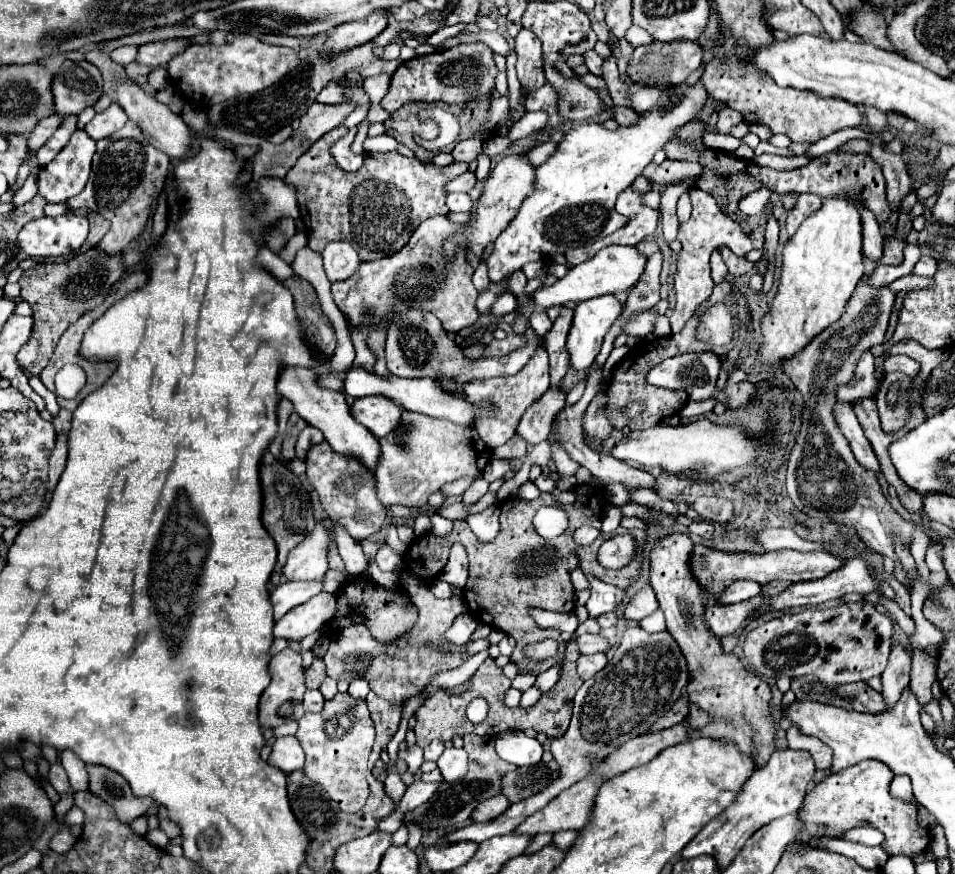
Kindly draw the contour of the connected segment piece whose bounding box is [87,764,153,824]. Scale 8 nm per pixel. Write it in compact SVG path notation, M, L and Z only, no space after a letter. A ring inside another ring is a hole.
M87 764L89 772L89 792L109 802L119 820L125 824L131 824L137 816L143 816L153 806L151 798L139 798L131 792L131 786L127 780L117 774L115 770L99 764Z

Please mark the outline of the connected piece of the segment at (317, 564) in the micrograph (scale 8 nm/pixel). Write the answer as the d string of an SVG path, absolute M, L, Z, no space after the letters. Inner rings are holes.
M317 524L311 536L287 554L283 576L287 580L321 580L327 570L327 546L331 542L329 526Z

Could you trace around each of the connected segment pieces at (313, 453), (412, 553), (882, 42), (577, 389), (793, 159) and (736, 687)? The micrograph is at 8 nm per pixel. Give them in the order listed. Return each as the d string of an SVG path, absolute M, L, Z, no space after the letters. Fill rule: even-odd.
M325 440L309 448L305 464L307 464L307 478L311 486L317 490L327 516L343 524L345 530L357 542L367 540L383 526L387 518L387 508L379 502L377 490L375 490L375 476L365 464L361 464L357 458L333 452L329 442Z
M577 484L577 502L571 506L565 506L567 514L569 514L569 528L565 534L553 538L553 540L545 540L541 538L535 528L533 528L533 516L539 510L539 506L545 504L559 504L559 500L555 500L551 494L541 494L535 500L521 500L521 498L507 498L505 502L501 502L501 530L497 534L497 538L493 542L487 544L479 544L475 534L471 532L469 524L465 520L455 520L455 526L449 534L445 534L443 538L435 536L435 534L423 534L419 536L409 552L407 552L407 560L405 560L405 570L411 574L411 560L419 566L421 572L427 572L427 576L435 578L441 568L447 564L447 556L449 556L449 548L455 542L461 542L467 550L469 556L469 580L463 588L463 600L467 602L467 610L469 614L477 620L483 622L487 626L499 628L503 630L507 636L513 636L517 640L517 646L511 654L511 662L517 664L519 674L541 674L545 670L549 670L549 666L560 664L564 660L565 642L561 640L561 632L555 628L545 629L537 626L535 620L531 618L529 610L533 608L541 608L541 610L553 610L553 612L569 612L569 606L565 604L573 604L575 598L575 590L569 578L569 564L567 564L567 556L575 554L579 558L579 568L585 574L591 574L607 584L619 586L623 590L627 590L631 584L637 582L639 578L639 570L641 570L641 562L633 562L629 566L625 566L623 570L603 570L603 566L599 566L595 562L595 554L597 554L597 546L605 540L603 536L599 536L591 546L577 546L573 542L573 532L575 528L579 528L581 524L591 524L597 530L601 530L601 506L603 506L603 488L597 484ZM545 638L555 638L559 642L559 654L557 658L545 660L545 662L529 662L523 656L523 648L527 644L533 642L541 642Z
M859 10L855 12L855 18L847 22L847 26L865 42L871 42L883 50L895 50L887 38L887 22L881 14L875 14L873 10Z
M591 366L591 367L588 369L588 371L587 371L588 373L587 373L586 377L585 377L582 381L580 381L580 382L567 394L565 406L573 405L574 403L576 403L576 402L579 400L579 398L581 398L581 396L582 396L583 393L584 393L586 384L587 384L587 377L588 377L588 374L589 374L589 372L591 372L592 370L594 370L594 369L593 369L593 367Z
M763 154L763 156L755 156L753 158L757 164L767 166L767 168L777 168L777 170L791 170L791 168L799 168L803 164L807 164L807 156L771 156L771 154Z
M671 534L663 538L651 552L651 586L657 602L665 612L667 632L675 638L687 660L689 684L685 694L689 698L689 714L685 724L689 728L689 740L699 736L733 742L743 754L755 758L755 770L763 768L775 750L775 718L771 714L771 688L765 680L749 672L735 654L727 654L721 640L709 630L703 620L705 592L693 578L689 568L689 556L693 542L687 534Z

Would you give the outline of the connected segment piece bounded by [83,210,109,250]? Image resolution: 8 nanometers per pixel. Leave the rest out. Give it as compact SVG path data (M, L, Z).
M87 210L87 220L89 220L89 224L91 224L91 230L89 230L89 236L87 236L87 242L85 242L83 250L93 248L93 246L105 236L105 232L109 230L109 222L107 222L101 214L97 214L97 212Z

